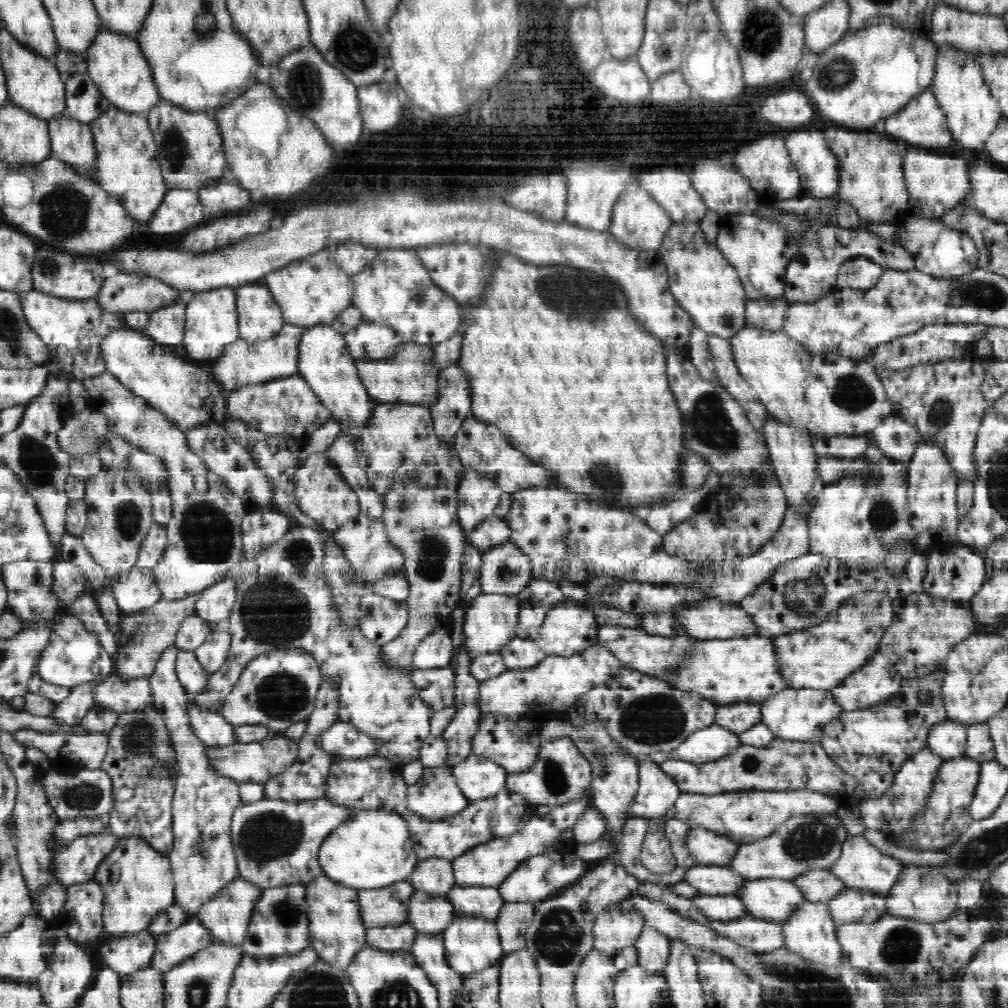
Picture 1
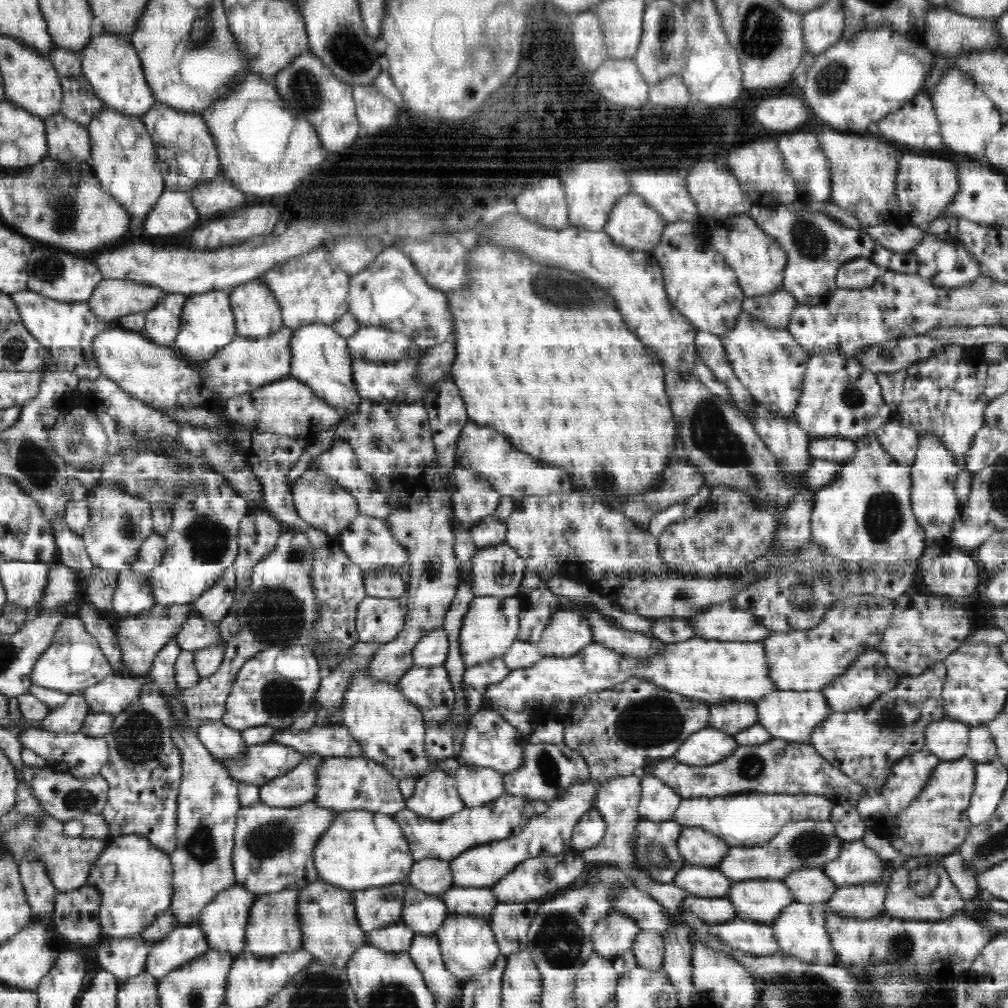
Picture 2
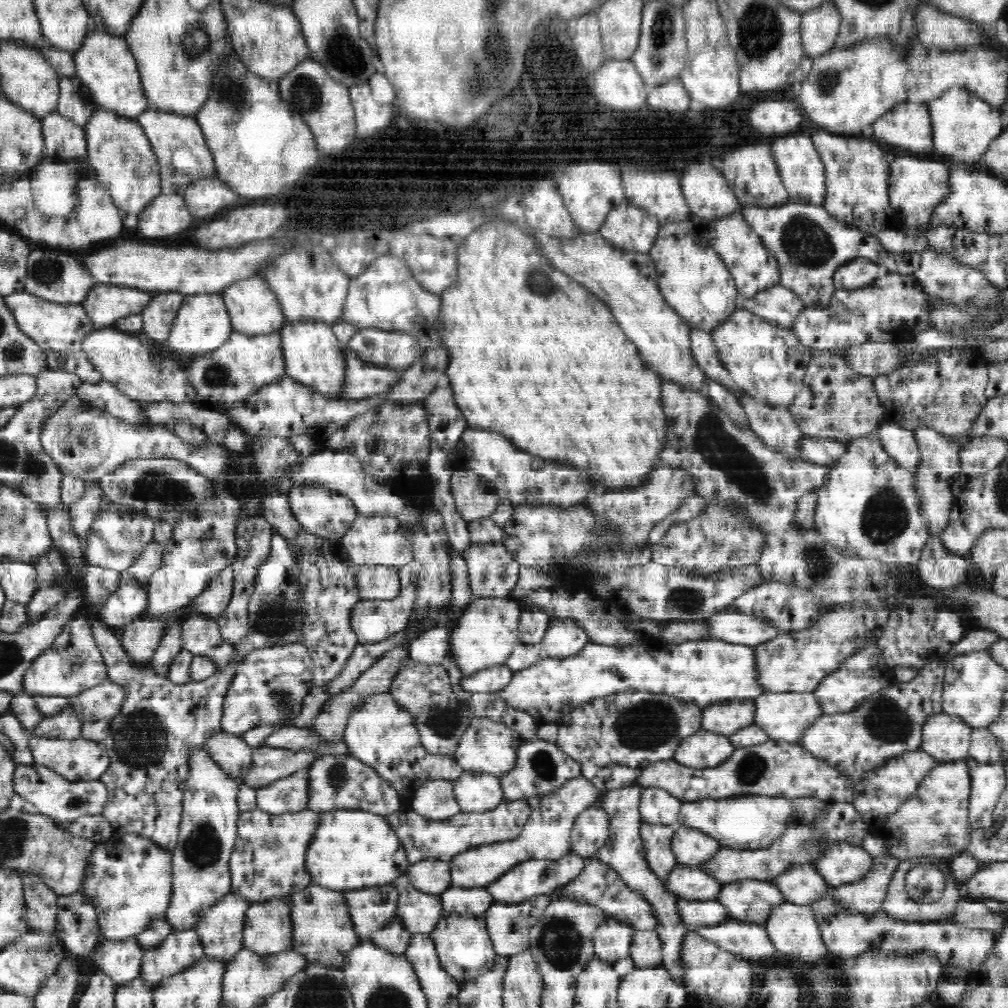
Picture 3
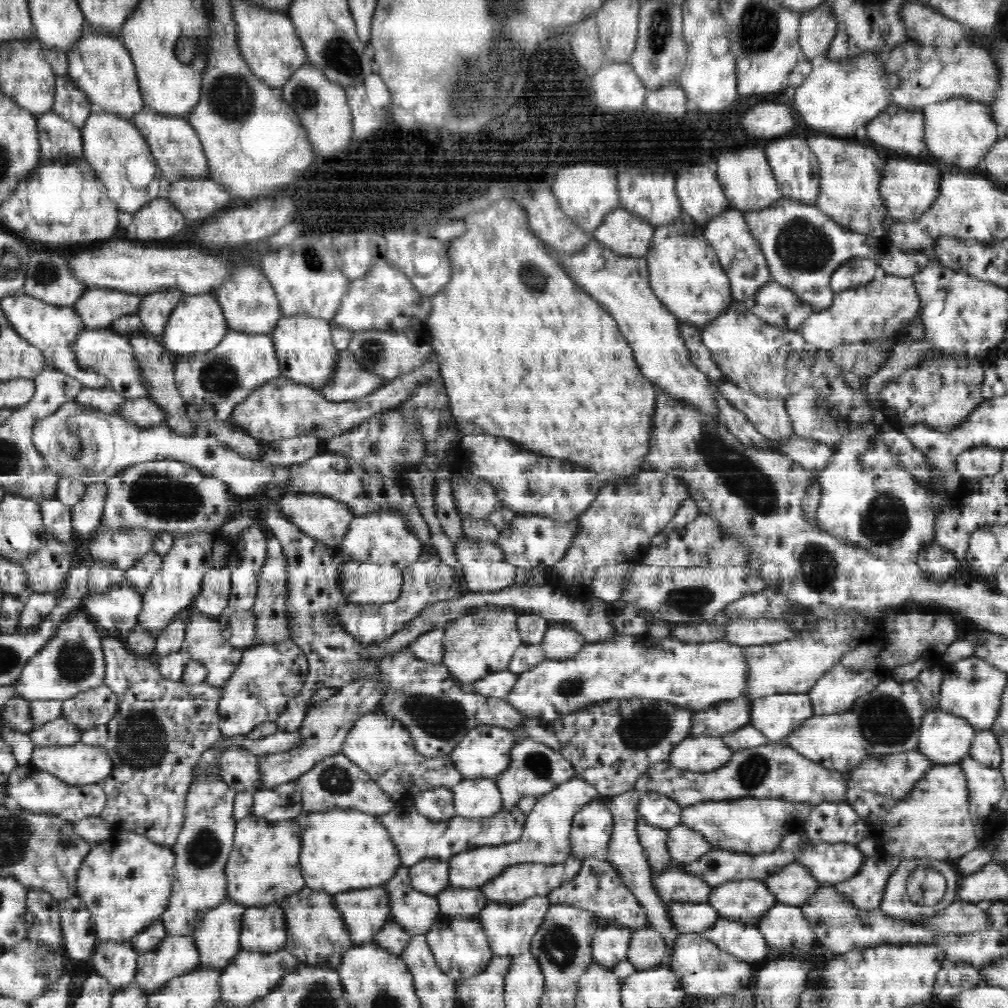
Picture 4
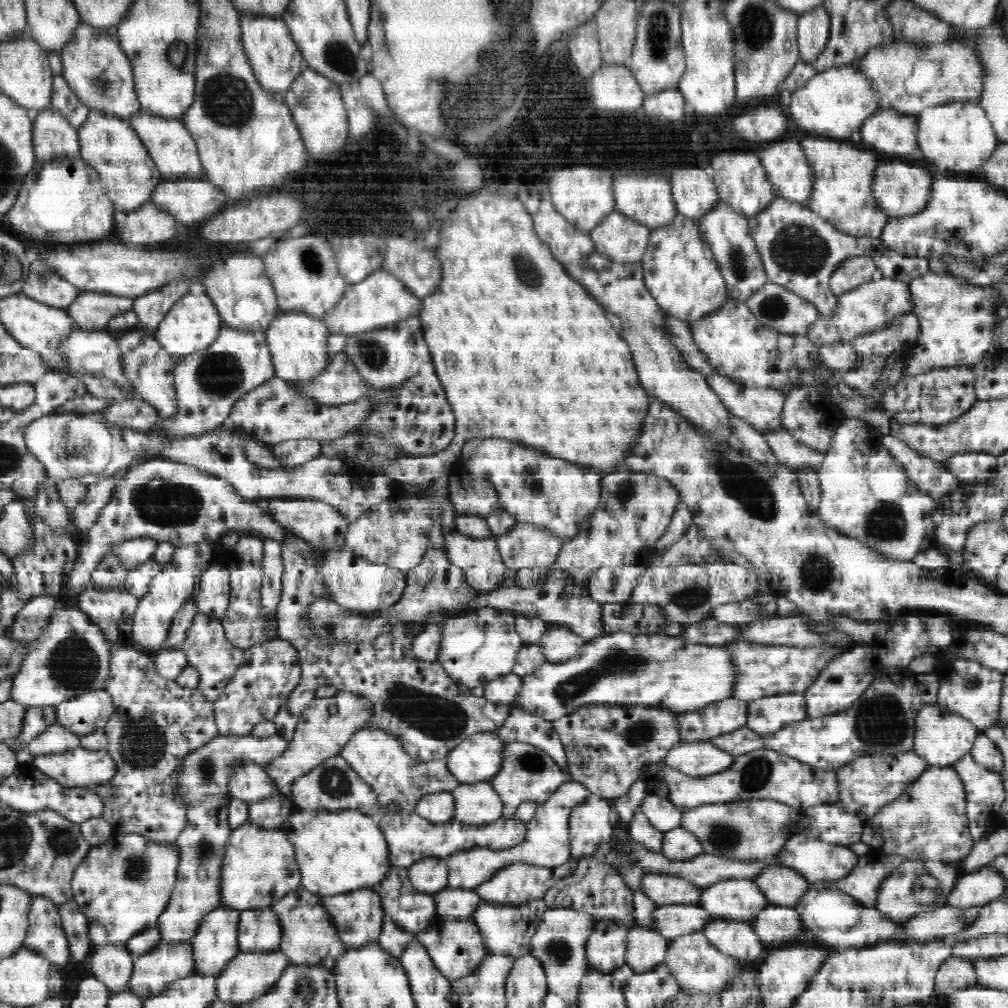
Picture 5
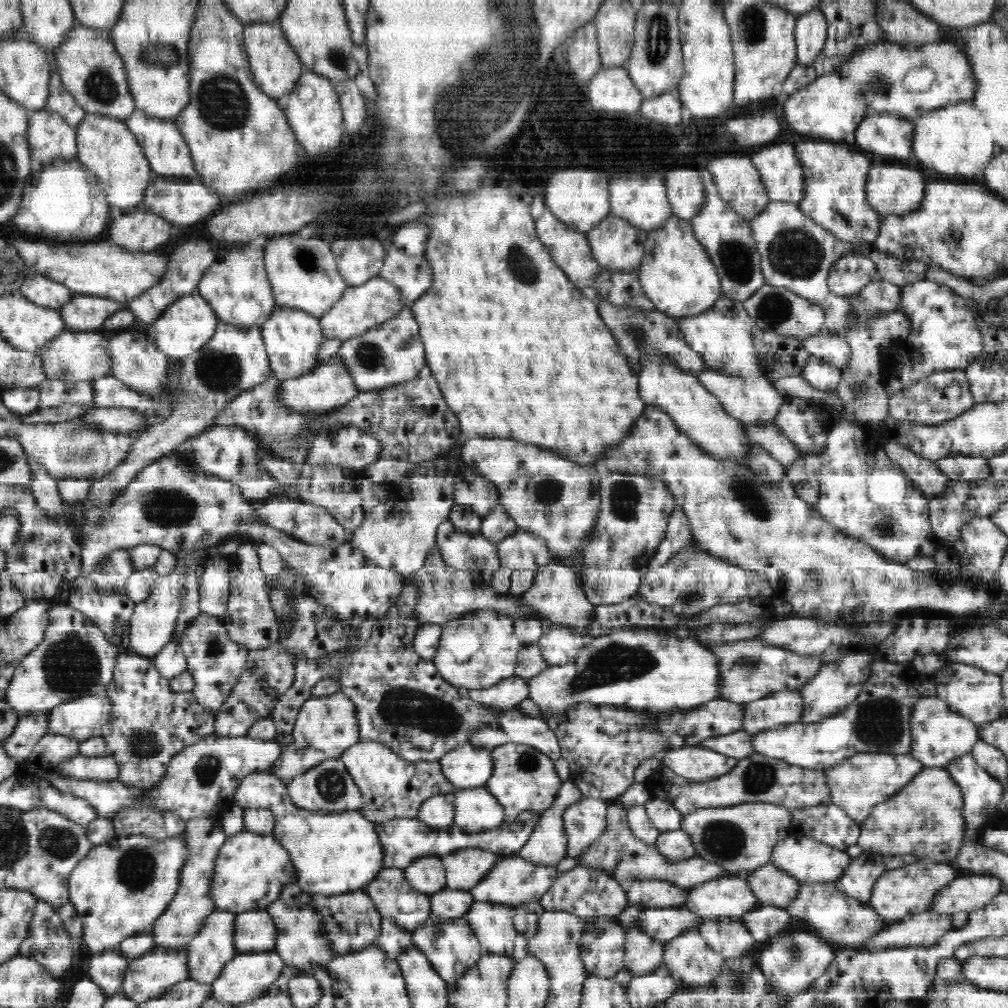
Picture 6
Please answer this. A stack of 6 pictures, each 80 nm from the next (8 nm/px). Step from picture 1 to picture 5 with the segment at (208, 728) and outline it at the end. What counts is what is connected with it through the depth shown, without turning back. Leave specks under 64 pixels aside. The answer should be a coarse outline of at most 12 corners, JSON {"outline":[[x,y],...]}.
{"outline":[[236,762],[229,795],[256,802],[282,792],[253,762]]}

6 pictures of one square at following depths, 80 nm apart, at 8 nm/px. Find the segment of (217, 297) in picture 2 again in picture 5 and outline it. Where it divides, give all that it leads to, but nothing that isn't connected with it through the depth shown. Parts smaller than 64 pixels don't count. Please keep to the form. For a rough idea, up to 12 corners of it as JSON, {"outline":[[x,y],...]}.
{"outline":[[194,283],[153,334],[176,359],[205,349],[224,326]]}

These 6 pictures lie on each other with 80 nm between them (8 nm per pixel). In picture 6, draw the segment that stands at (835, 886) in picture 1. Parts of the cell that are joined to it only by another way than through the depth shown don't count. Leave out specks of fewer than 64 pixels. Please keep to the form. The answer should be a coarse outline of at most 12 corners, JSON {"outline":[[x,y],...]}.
{"outline":[[771,863],[745,875],[761,905],[786,908],[803,884]]}

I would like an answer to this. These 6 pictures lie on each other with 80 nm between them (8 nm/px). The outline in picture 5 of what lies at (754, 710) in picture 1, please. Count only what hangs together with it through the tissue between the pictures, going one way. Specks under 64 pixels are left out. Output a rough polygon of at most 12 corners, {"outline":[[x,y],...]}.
{"outline":[[732,697],[677,716],[682,743],[746,724],[747,702]]}

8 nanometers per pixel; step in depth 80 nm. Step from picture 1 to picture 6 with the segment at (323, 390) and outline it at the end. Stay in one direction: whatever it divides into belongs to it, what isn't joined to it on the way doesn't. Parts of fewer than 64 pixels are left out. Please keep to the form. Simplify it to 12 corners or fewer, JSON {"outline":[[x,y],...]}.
{"outline":[[276,306],[260,329],[272,377],[319,365],[319,317]]}

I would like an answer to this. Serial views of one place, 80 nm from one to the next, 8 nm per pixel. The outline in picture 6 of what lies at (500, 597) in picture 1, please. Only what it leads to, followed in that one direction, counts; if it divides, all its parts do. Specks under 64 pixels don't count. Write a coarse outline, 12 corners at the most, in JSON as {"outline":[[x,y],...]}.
{"outline":[[492,608],[446,622],[431,661],[470,691],[515,676],[524,644]]}

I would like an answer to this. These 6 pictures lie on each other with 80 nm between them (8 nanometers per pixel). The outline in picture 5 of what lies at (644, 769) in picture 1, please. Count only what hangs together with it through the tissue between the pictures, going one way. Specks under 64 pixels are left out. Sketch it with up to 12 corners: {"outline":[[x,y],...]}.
{"outline":[[648,793],[640,809],[658,830],[681,827],[684,810]]}

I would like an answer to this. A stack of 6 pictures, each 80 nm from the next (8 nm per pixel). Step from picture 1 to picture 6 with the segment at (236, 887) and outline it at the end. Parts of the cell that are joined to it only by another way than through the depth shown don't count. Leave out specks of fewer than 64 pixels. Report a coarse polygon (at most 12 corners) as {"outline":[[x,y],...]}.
{"outline":[[215,911],[187,945],[190,979],[211,984],[237,955],[236,916]]}

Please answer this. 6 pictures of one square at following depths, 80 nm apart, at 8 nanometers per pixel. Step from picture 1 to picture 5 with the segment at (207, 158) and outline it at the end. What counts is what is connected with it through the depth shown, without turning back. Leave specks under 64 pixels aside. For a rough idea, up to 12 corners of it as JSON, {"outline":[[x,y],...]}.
{"outline":[[139,110],[128,120],[161,181],[203,178],[179,118]]}

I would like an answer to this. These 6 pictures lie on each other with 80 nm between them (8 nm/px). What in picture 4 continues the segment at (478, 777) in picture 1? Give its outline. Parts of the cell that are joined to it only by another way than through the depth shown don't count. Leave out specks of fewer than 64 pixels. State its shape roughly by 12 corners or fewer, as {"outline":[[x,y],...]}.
{"outline":[[495,778],[451,789],[455,816],[488,818],[503,808]]}

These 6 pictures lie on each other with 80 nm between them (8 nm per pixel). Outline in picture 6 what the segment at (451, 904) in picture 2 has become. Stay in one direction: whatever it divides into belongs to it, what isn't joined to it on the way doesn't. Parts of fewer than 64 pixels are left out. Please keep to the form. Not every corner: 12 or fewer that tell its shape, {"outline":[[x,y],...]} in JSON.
{"outline":[[443,889],[429,895],[432,915],[463,918],[474,898],[468,891]]}

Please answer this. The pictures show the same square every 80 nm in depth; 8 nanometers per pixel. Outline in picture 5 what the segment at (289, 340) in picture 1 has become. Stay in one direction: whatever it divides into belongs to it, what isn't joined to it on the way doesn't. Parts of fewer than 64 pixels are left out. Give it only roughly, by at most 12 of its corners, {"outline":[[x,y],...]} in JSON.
{"outline":[[224,325],[177,359],[170,441],[226,424],[274,377],[264,332]]}

